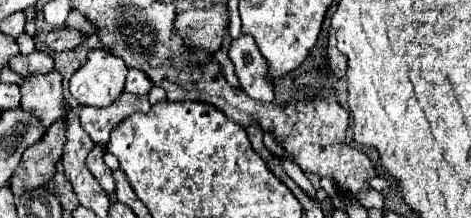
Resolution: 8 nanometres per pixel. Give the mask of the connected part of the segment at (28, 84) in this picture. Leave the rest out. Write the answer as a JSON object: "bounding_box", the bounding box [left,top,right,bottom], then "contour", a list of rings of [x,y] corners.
{"bounding_box":[21,71,65,129],"contour":[[[57,71],[25,79],[21,85],[21,93],[21,109],[39,119],[43,129],[53,125],[65,113],[61,75]]]}

